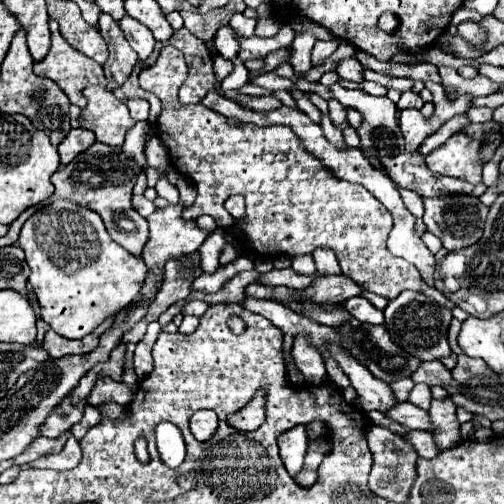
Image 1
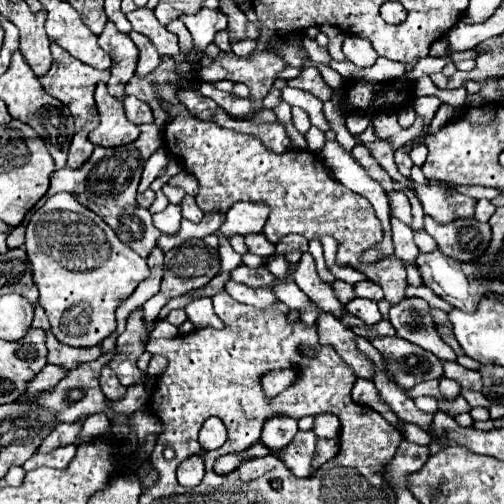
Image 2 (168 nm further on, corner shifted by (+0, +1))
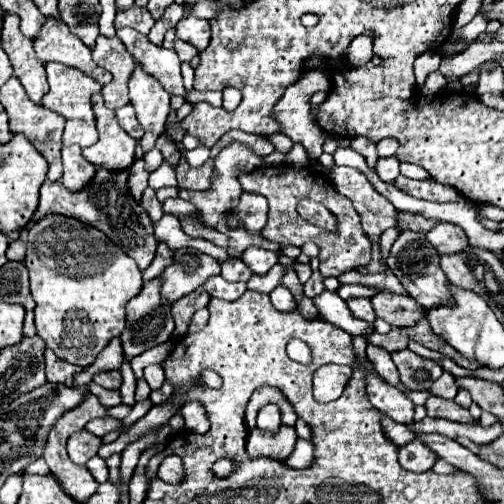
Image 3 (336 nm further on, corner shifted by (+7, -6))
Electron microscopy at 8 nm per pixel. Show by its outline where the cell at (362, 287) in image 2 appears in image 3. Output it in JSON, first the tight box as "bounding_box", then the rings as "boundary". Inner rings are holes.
{"bounding_box":[372,291,426,327],"boundary":[[[382,291],[372,297],[372,305],[376,315],[392,327],[414,327],[426,317],[426,311],[408,295]]]}

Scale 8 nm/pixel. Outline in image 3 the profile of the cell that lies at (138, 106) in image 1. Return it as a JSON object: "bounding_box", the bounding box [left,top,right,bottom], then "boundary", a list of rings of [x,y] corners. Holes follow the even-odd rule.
{"bounding_box":[116,103,142,139],"boundary":[[[128,103],[126,107],[120,107],[118,111],[116,111],[116,117],[118,117],[118,123],[120,123],[120,127],[130,135],[130,137],[134,137],[134,139],[140,139],[142,137],[142,127],[140,127],[140,123],[138,123],[138,119],[136,119],[136,115],[134,115],[134,107]]]}

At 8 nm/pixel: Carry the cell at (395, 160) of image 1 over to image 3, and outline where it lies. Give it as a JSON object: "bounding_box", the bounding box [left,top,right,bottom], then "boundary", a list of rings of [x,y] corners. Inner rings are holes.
{"bounding_box":[426,223,468,255],"boundary":[[[438,223],[426,235],[426,239],[438,249],[440,255],[454,255],[456,251],[462,251],[464,247],[468,247],[468,239],[464,231],[452,223]]]}

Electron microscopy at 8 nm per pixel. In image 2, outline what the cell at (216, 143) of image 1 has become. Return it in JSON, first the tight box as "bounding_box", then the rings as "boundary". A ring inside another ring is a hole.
{"bounding_box":[159,100,409,304],"boundary":[[[165,100],[159,102],[171,118],[163,128],[165,150],[181,162],[185,172],[197,178],[199,192],[195,202],[205,214],[225,214],[231,204],[239,200],[263,202],[271,208],[263,228],[263,234],[271,244],[285,238],[287,234],[301,234],[307,240],[329,234],[339,242],[339,266],[351,266],[363,272],[371,282],[379,284],[389,304],[397,304],[405,298],[409,288],[407,270],[399,258],[387,256],[373,264],[361,262],[361,256],[383,240],[383,228],[371,202],[337,182],[317,154],[293,148],[283,154],[275,154],[263,148],[263,142],[251,134],[219,128],[219,124],[211,120],[199,120],[197,116],[191,116],[183,104],[169,104]]]}

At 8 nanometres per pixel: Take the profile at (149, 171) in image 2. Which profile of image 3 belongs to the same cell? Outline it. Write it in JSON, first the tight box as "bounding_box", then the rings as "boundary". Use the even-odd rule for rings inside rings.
{"bounding_box":[128,159,150,201],"boundary":[[[136,159],[134,165],[130,167],[130,177],[128,177],[128,187],[136,201],[140,201],[142,191],[148,187],[148,175],[150,173],[144,169],[144,159]]]}

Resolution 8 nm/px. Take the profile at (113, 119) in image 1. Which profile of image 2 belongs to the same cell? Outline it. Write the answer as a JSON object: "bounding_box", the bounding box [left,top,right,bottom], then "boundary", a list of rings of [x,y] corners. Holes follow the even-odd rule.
{"bounding_box":[89,82,139,146],"boundary":[[[105,82],[95,88],[95,104],[99,112],[99,126],[89,134],[95,146],[121,146],[139,136],[139,128],[131,124],[123,112],[123,102],[109,96]]]}

